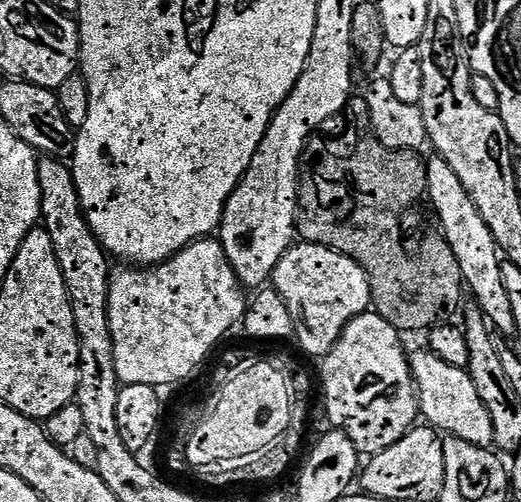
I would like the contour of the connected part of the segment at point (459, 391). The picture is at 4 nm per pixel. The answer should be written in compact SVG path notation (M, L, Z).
M423 350L423 352L413 353L410 356L410 373L418 385L418 402L421 415L429 427L437 430L446 436L455 436L464 442L472 442L472 446L490 448L494 444L494 426L476 386L472 382L469 371L465 368L448 366L435 352Z

